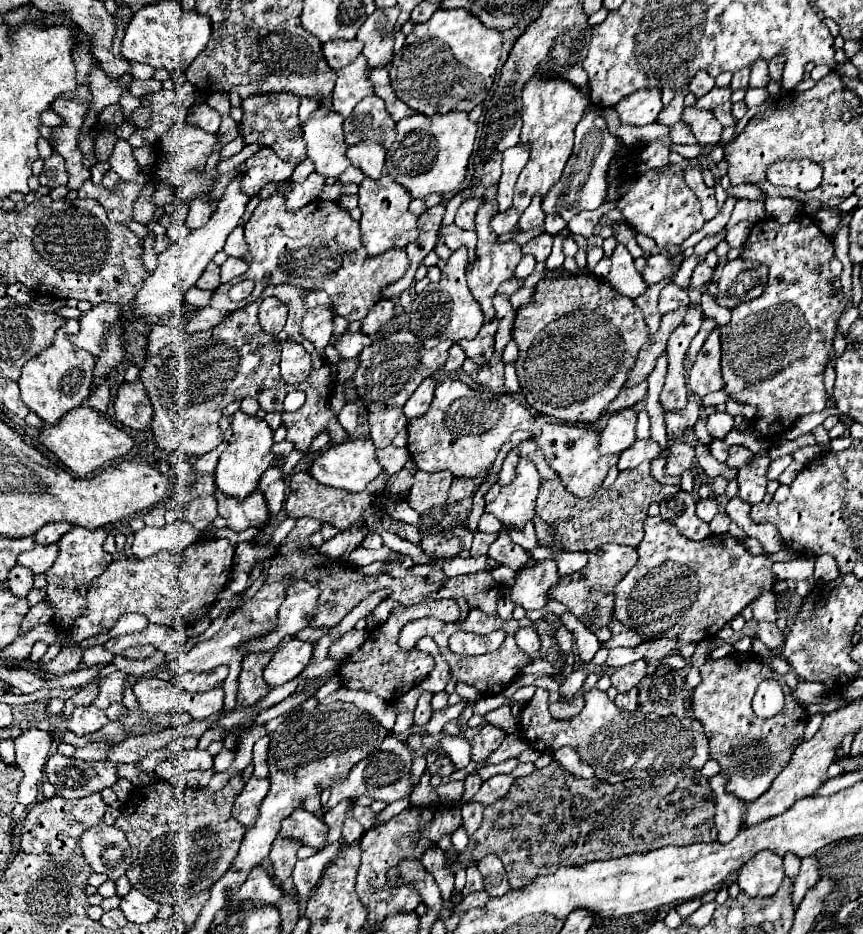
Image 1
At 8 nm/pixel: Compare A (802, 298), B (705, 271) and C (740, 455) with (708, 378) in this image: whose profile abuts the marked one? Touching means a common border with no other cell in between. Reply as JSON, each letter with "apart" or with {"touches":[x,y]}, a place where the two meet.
{"A":{"touches":[720,359]},"B":"apart","C":"apart"}

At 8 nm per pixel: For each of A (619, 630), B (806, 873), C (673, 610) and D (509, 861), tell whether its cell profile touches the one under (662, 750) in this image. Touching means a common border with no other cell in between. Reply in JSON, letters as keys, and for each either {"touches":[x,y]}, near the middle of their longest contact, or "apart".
{"A":"apart","B":"apart","C":"apart","D":{"touches":[646,777]}}

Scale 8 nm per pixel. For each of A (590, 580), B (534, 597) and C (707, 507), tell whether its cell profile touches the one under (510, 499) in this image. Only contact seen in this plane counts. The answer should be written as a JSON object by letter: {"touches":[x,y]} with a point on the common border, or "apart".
{"A":"apart","B":"apart","C":"apart"}

